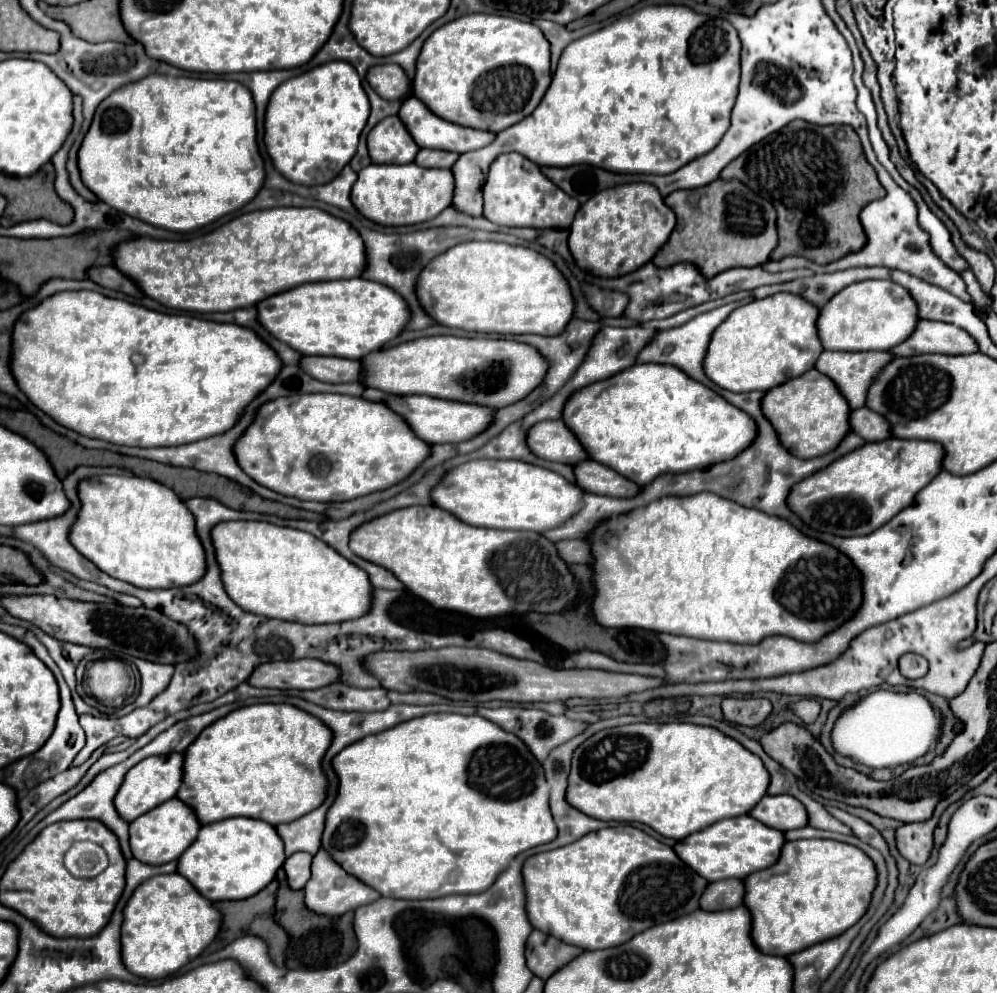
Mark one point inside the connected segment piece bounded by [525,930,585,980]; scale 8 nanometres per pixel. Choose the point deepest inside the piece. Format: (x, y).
(545, 954)

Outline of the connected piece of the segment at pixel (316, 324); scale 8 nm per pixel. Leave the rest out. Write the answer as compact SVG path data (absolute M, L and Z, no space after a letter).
M349 278L349 280L331 280L331 282L313 282L313 284L303 284L303 286L297 286L295 290L287 290L283 294L275 294L275 298L265 298L263 302L259 302L257 306L259 310L259 322L273 334L277 336L279 340L283 340L285 344L289 344L291 348L295 348L297 352L305 354L305 356L339 356L339 358L347 358L347 356L353 356L351 360L361 360L357 356L369 356L371 352L377 352L381 350L387 342L391 342L393 338L397 338L409 324L411 320L411 310L407 310L407 302L403 302L403 296L399 296L393 288L389 286L379 286L379 282L367 282L363 278Z

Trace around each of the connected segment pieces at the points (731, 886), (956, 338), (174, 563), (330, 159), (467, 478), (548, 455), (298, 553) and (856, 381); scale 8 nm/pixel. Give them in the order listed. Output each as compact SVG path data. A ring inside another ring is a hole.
M727 878L719 882L711 882L703 894L701 908L703 910L727 910L743 904L745 886L739 878Z
M919 320L919 326L907 342L891 350L895 356L919 356L919 354L975 354L979 344L967 336L965 330L945 322Z
M97 476L79 484L79 498L83 506L79 522L71 530L71 544L105 574L111 574L111 578L145 590L163 590L191 586L207 572L205 548L195 530L195 516L171 488L137 476Z
M343 60L327 62L315 66L287 82L283 82L269 98L267 114L265 114L265 146L269 156L273 158L275 168L291 182L317 186L319 182L329 182L343 170L345 164L355 156L359 134L365 128L369 118L369 98L361 86L361 78L357 70Z
M471 460L451 470L431 496L435 506L455 514L471 526L545 532L575 516L581 508L583 494L583 488L577 484L535 464L521 460Z
M551 420L551 422L541 422L539 426L533 426L527 432L527 444L531 446L535 456L551 462L575 466L577 462L583 462L589 458L579 438L571 434L571 430L563 420Z
M221 522L211 532L229 598L243 610L301 624L347 622L371 610L373 586L365 570L309 532L271 522Z
M823 352L815 368L837 384L851 408L863 408L871 384L893 360L887 352Z

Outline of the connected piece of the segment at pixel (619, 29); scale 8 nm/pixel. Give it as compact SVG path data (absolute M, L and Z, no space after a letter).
M645 6L643 10L619 18L613 24L583 36L575 42L571 42L563 54L561 60L557 64L557 70L553 74L551 86L547 90L547 94L543 96L543 102L535 108L535 114L531 114L531 118L525 118L523 122L503 130L497 134L495 142L481 148L481 150L473 150L467 154L459 156L459 162L455 162L453 176L455 176L455 196L453 196L453 206L457 210L467 210L467 214L471 216L481 216L483 210L483 198L481 198L481 188L487 180L487 170L491 166L491 162L495 160L495 156L505 154L505 152L519 152L523 156L527 156L529 160L537 162L539 166L571 166L571 164L593 164L599 168L611 168L611 172L643 172L643 174L671 174L679 168L683 168L685 164L689 164L693 158L699 158L703 154L707 154L709 150L713 150L719 140L723 138L723 134L729 128L729 118L731 118L731 110L737 98L737 86L739 86L739 76L741 76L741 42L739 42L739 34L737 30L731 26L729 20L725 18L713 18L707 14L699 14L695 10L691 10L689 6Z

